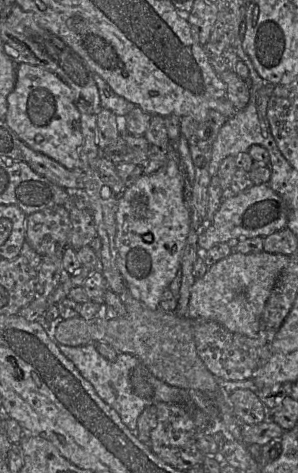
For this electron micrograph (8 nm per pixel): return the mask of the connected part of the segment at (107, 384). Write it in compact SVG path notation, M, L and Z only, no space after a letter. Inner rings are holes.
M51 337L57 344L61 353L69 359L84 379L94 388L97 395L120 416L122 422L136 433L137 420L143 410L153 404L151 398L144 398L135 393L133 389L133 375L154 376L140 360L133 355L119 353L115 361L104 358L96 349L94 344L87 344L78 347L65 346Z

